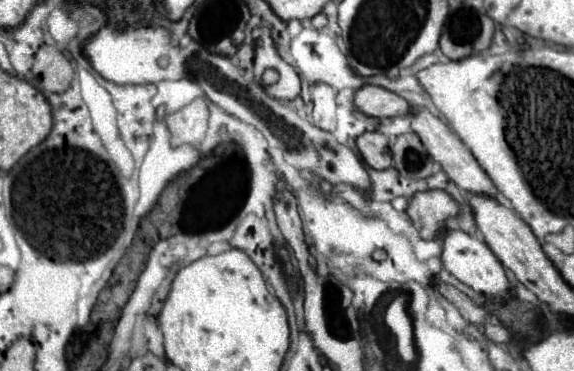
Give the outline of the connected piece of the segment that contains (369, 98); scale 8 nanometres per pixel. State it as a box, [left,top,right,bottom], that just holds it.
[353,85,411,119]

